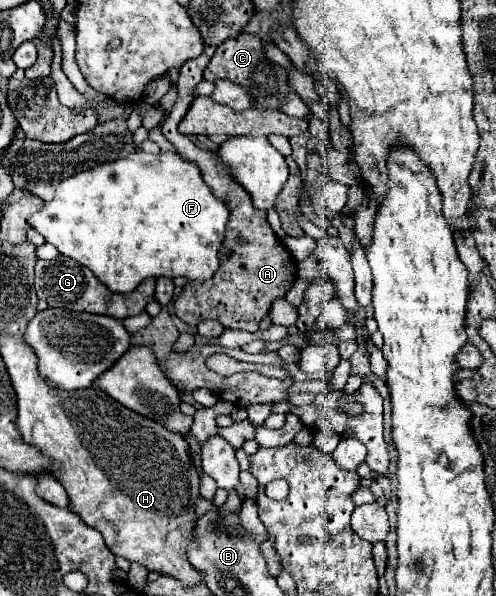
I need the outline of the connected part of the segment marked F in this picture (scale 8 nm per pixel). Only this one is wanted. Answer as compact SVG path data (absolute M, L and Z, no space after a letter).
M133 152L123 160L95 166L59 182L55 198L37 214L31 216L31 226L53 244L59 254L65 254L87 266L109 290L127 294L133 292L145 278L189 278L205 282L217 268L217 252L225 236L229 210L223 200L217 200L211 188L203 182L197 164L183 160L177 154L147 154Z

